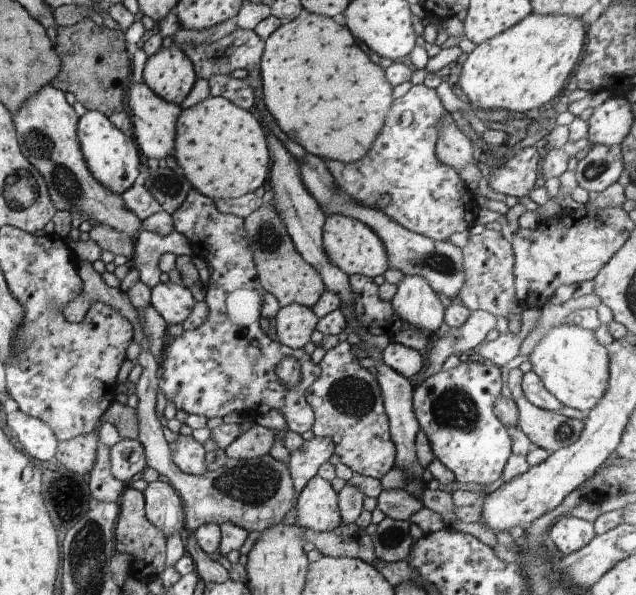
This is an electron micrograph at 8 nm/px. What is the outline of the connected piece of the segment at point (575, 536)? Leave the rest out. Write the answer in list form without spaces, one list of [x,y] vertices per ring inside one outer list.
[[[566,514],[549,528],[548,537],[565,555],[579,551],[596,535],[593,523]]]

